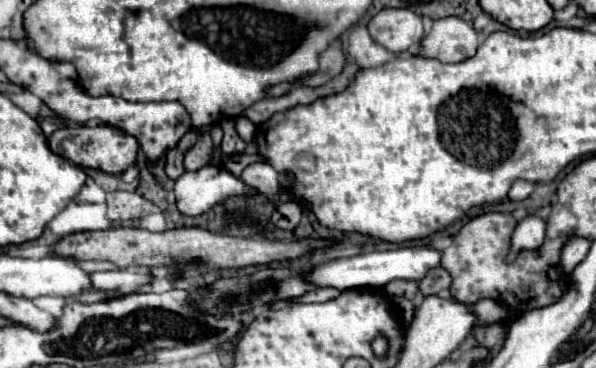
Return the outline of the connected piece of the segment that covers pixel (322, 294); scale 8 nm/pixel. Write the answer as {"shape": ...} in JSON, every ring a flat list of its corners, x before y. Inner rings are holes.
{"shape":[[317,288,315,292,307,292,307,296,293,300,293,302,323,302,323,300,335,298,335,296,339,296,339,290,335,290,335,288]]}

